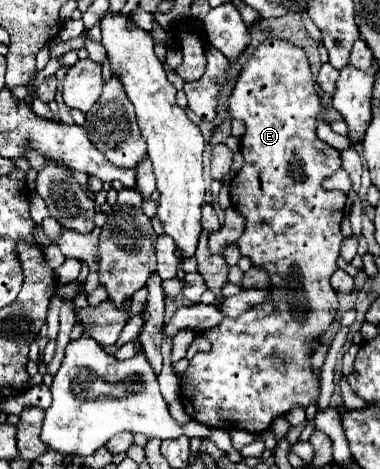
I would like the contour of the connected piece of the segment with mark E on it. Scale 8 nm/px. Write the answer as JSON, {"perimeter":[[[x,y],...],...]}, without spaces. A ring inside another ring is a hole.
{"perimeter":[[[271,37],[271,39],[265,39],[255,51],[253,55],[249,57],[249,61],[245,63],[245,67],[241,69],[237,81],[235,81],[235,87],[229,95],[229,107],[227,107],[227,113],[231,119],[239,119],[245,123],[245,133],[241,137],[241,153],[245,157],[245,165],[243,169],[231,179],[229,187],[231,187],[231,203],[233,207],[245,217],[245,231],[243,235],[239,237],[239,249],[241,249],[241,255],[247,255],[253,265],[261,265],[267,269],[269,277],[271,277],[271,299],[269,303],[261,303],[251,309],[245,311],[243,315],[239,315],[237,318],[225,317],[223,321],[215,329],[207,329],[207,333],[197,333],[195,337],[205,337],[209,343],[211,343],[211,351],[207,353],[197,353],[191,361],[189,361],[189,367],[185,371],[185,379],[181,381],[181,393],[179,393],[179,399],[187,411],[187,415],[207,427],[213,427],[213,429],[225,429],[225,431],[231,431],[231,429],[245,429],[253,435],[259,435],[261,431],[269,429],[271,427],[271,421],[277,417],[277,415],[283,415],[287,413],[293,405],[303,405],[307,407],[311,401],[317,399],[319,395],[319,383],[317,379],[313,377],[311,373],[311,351],[309,349],[309,341],[311,339],[319,339],[321,333],[325,333],[329,329],[329,323],[333,321],[335,313],[339,311],[339,301],[337,301],[337,295],[329,283],[329,277],[333,275],[333,271],[337,269],[337,259],[339,259],[339,245],[343,241],[343,235],[341,235],[341,219],[343,219],[343,207],[345,207],[345,199],[347,195],[343,191],[329,191],[323,187],[323,181],[327,177],[331,177],[339,167],[341,167],[341,157],[339,157],[339,151],[333,149],[331,145],[327,145],[325,141],[321,141],[317,137],[317,121],[321,117],[321,113],[325,111],[325,105],[323,105],[323,99],[317,95],[315,91],[315,83],[311,79],[311,71],[309,71],[309,59],[307,59],[307,53],[303,47],[297,47],[293,41],[287,41],[287,39],[279,39],[279,37]]]}

